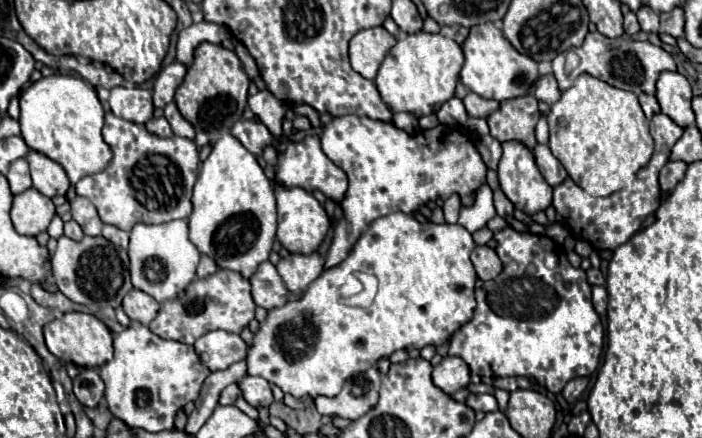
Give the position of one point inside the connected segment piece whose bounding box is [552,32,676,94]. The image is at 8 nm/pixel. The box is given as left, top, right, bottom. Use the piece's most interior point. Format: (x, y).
(628, 64)

